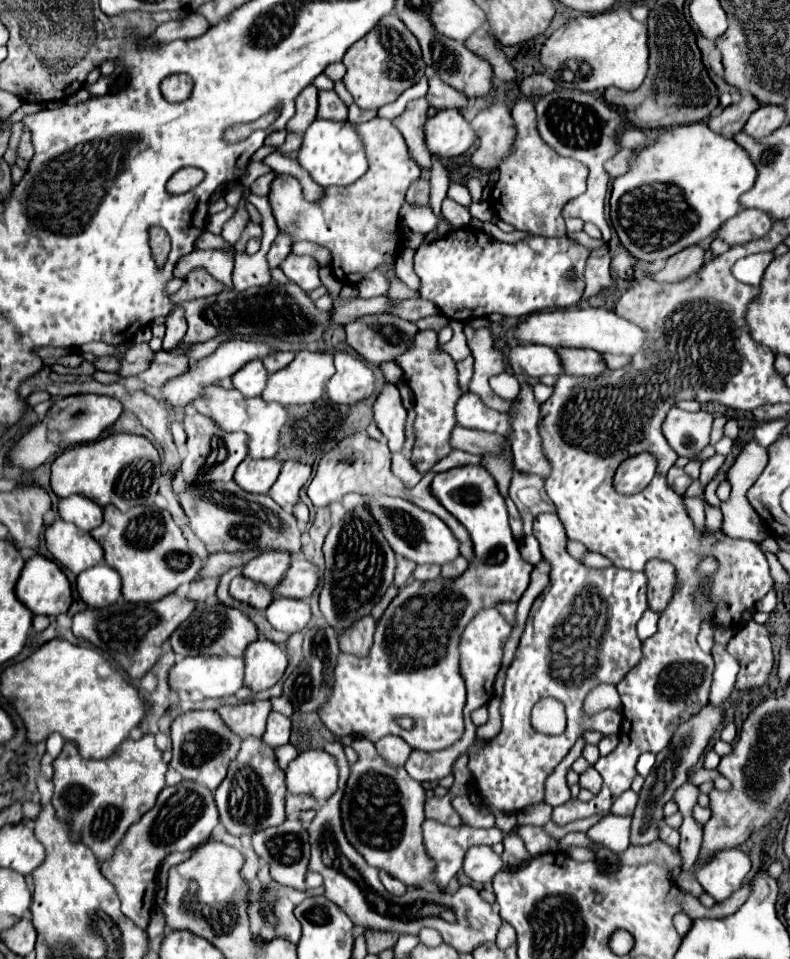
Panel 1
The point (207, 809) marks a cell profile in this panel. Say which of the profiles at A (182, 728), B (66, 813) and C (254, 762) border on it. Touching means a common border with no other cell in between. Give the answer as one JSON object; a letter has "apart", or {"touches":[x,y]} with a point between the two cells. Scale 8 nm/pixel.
{"A":{"touches":[200,783]},"B":{"touches":[134,824]},"C":{"touches":[216,806]}}

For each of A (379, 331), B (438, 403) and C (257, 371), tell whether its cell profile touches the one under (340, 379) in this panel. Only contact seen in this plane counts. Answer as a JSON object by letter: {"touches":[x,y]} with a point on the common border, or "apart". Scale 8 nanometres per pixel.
{"A":{"touches":[360,357]},"B":"apart","C":"apart"}

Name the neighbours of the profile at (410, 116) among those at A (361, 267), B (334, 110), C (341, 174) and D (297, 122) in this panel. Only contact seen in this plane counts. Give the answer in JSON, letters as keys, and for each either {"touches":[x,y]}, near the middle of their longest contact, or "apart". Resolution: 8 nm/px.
{"A":{"touches":[406,144]},"B":"apart","C":"apart","D":"apart"}

